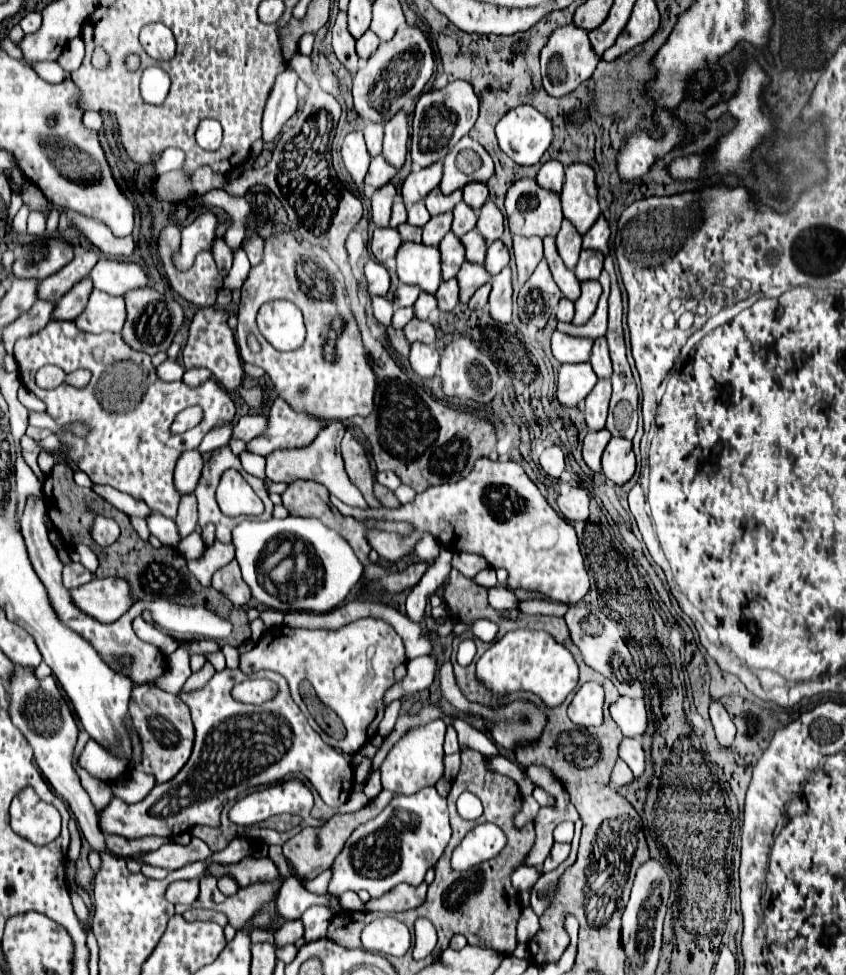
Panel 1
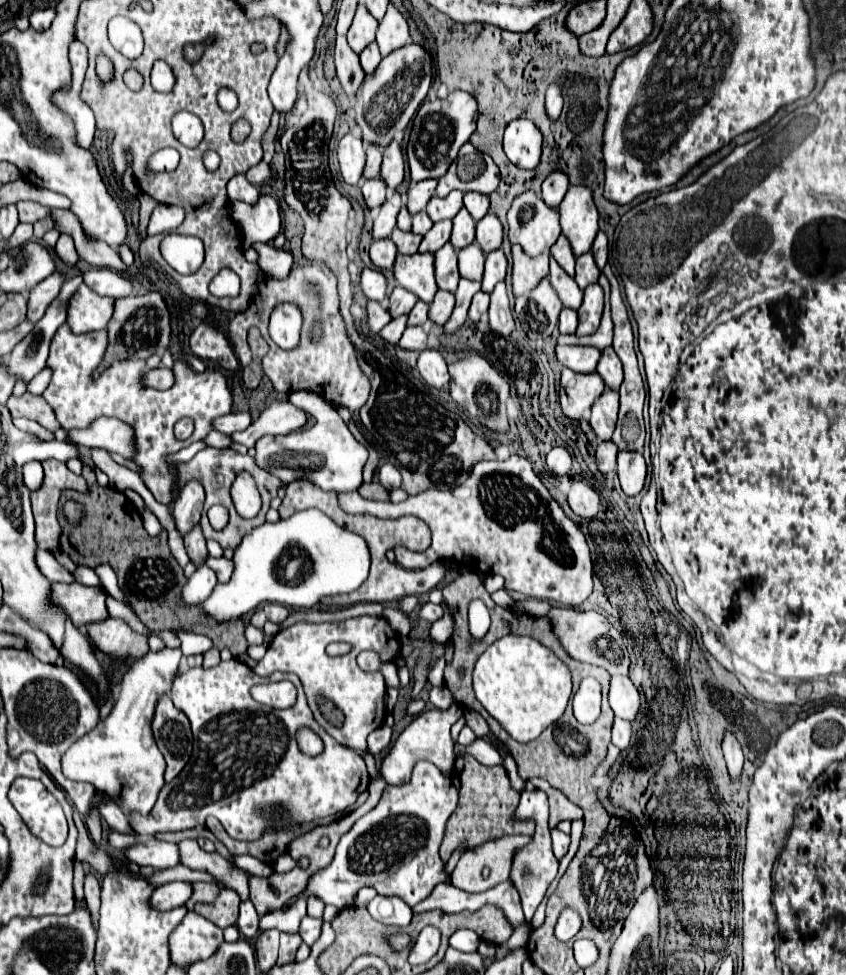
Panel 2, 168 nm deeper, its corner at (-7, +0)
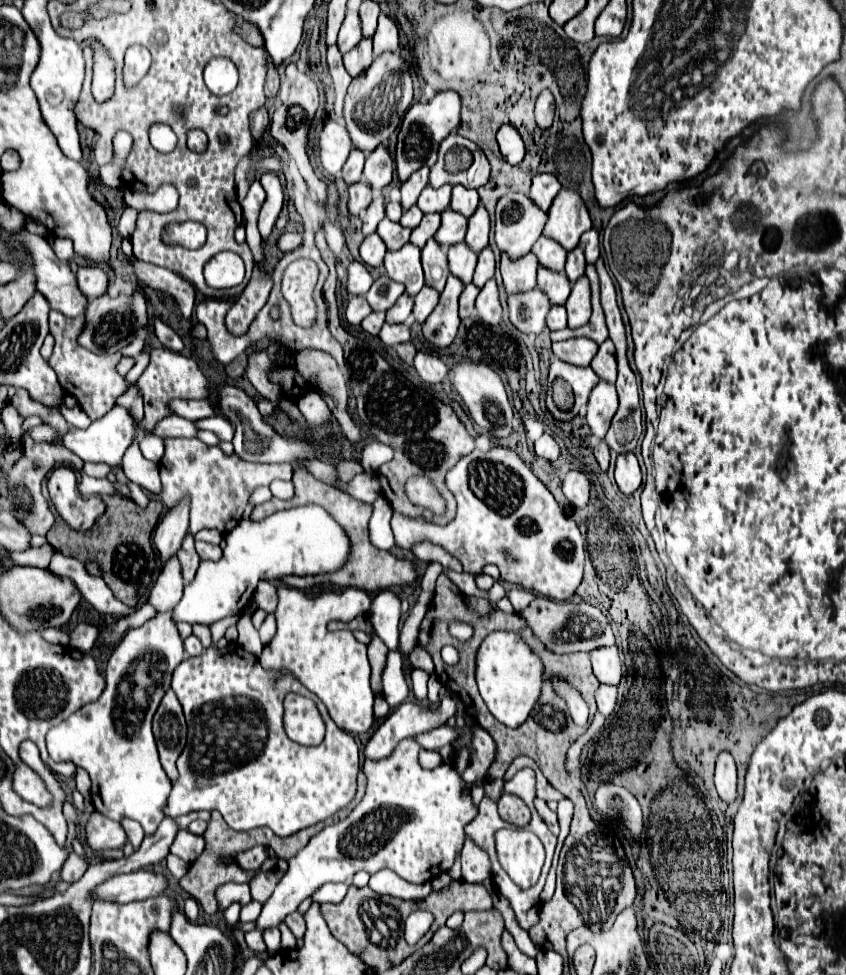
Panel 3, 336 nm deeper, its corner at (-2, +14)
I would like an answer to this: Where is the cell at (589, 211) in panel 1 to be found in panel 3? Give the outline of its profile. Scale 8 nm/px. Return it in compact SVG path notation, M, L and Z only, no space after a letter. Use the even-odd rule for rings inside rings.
M562 188L548 210L548 222L544 236L558 240L566 250L578 246L580 236L592 228L588 208L580 194L570 188Z

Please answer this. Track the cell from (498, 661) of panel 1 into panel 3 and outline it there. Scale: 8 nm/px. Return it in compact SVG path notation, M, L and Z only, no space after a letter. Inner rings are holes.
M490 632L476 654L476 684L492 716L508 728L522 726L542 694L544 664L518 632Z

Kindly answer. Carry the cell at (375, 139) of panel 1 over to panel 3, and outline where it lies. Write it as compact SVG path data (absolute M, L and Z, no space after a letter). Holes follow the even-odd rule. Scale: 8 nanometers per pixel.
M354 148L342 168L342 178L346 180L346 184L352 184L352 182L358 182L362 178L362 168L364 168L364 152Z

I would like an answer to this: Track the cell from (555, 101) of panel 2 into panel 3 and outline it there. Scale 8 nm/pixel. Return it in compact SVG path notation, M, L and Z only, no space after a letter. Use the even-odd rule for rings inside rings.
M544 90L536 100L536 122L540 124L540 128L550 128L552 118L554 118L554 98L550 90Z

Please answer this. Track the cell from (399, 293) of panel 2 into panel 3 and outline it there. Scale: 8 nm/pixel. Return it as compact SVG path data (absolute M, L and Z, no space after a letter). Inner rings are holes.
M384 274L378 280L374 280L372 288L366 294L366 300L370 302L370 306L374 310L388 310L396 304L398 296L402 296L402 294L404 294L404 284L394 282L392 278L388 278Z

